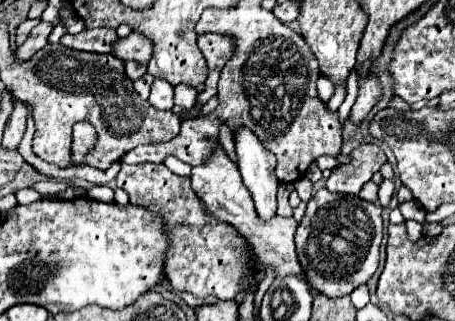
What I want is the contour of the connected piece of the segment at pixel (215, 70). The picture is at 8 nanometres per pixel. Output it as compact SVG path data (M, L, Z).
M215 33L198 35L198 47L208 61L206 89L198 95L198 103L206 105L208 99L216 95L216 83L218 83L224 63L230 57L230 47L234 47L234 39Z

